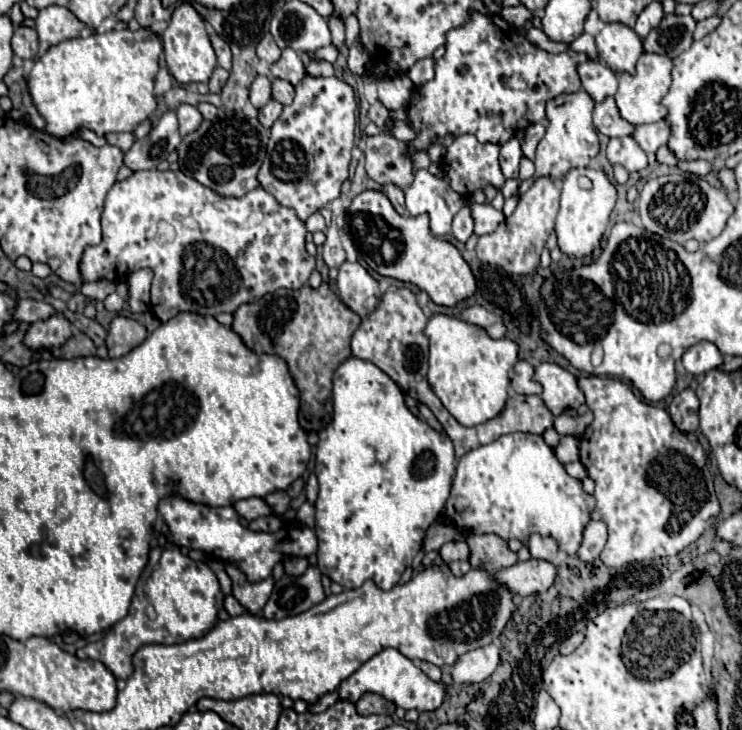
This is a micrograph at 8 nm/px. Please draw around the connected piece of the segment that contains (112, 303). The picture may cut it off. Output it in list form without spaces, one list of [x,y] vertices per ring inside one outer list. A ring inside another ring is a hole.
[[[119,285],[115,292],[112,292],[108,298],[104,300],[106,310],[119,312],[127,306],[128,289],[126,285]]]

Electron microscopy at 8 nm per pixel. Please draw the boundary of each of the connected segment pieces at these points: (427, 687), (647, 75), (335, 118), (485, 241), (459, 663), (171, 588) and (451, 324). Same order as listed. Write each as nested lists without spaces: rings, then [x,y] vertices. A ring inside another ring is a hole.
[[[384,648],[382,652],[374,654],[368,662],[364,662],[350,678],[342,680],[338,686],[338,698],[346,702],[356,702],[364,692],[374,692],[384,696],[386,700],[394,702],[396,706],[404,710],[416,708],[418,712],[426,710],[436,710],[446,696],[446,686],[440,682],[432,682],[418,666],[412,664],[412,660],[404,658],[398,650],[394,648]]]
[[[642,54],[640,60],[636,62],[636,74],[620,74],[618,76],[618,92],[614,96],[618,110],[622,118],[630,124],[650,124],[650,122],[660,122],[666,118],[666,108],[660,104],[664,94],[668,92],[670,86],[670,70],[672,70],[672,60],[664,58],[660,54]]]
[[[306,74],[296,86],[292,104],[284,106],[280,118],[270,128],[270,142],[266,148],[266,158],[258,172],[260,186],[270,192],[282,206],[292,208],[300,220],[324,208],[328,202],[340,196],[340,186],[348,178],[350,152],[354,148],[354,128],[356,128],[356,96],[350,84],[332,78],[314,78]]]
[[[538,178],[534,186],[520,196],[516,210],[505,218],[493,233],[478,238],[476,244],[478,258],[486,264],[504,268],[508,274],[522,274],[522,276],[532,274],[540,264],[542,248],[546,246],[550,232],[554,230],[554,218],[558,214],[558,198],[560,198],[558,186],[548,178]]]
[[[496,644],[470,650],[452,664],[452,680],[456,684],[482,682],[496,670],[498,664],[500,664],[500,648]]]
[[[178,548],[164,550],[158,568],[138,582],[128,616],[116,622],[100,640],[90,642],[76,652],[78,658],[100,660],[118,680],[126,680],[132,674],[132,654],[144,646],[144,642],[184,642],[184,638],[200,638],[212,622],[216,622],[222,608],[224,594],[218,586],[218,578],[204,562],[194,562],[180,554]],[[148,606],[154,608],[150,616]]]
[[[446,314],[428,320],[424,334],[430,340],[428,382],[444,408],[462,426],[478,426],[500,414],[508,398],[508,372],[518,362],[518,346],[508,340],[492,340],[484,330]]]

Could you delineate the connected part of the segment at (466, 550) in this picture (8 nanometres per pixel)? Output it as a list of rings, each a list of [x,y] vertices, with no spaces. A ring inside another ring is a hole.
[[[462,540],[462,542],[446,542],[440,548],[440,556],[446,564],[454,562],[454,560],[468,560],[470,558],[470,546]]]

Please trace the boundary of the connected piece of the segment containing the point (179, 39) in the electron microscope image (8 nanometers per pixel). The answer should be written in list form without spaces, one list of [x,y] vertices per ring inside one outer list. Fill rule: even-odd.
[[[180,4],[172,12],[172,20],[168,24],[168,30],[162,36],[164,42],[164,56],[166,56],[166,68],[176,78],[178,84],[198,84],[208,82],[212,76],[212,70],[216,68],[216,54],[208,40],[204,20],[198,16],[198,12],[188,4]]]

